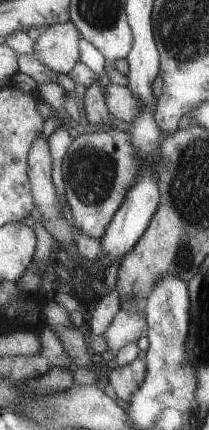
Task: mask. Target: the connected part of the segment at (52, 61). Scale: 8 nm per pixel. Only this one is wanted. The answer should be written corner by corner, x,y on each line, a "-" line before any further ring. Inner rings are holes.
71,20
49,26
42,31
33,50
33,56
56,73
68,74
80,61
81,32

